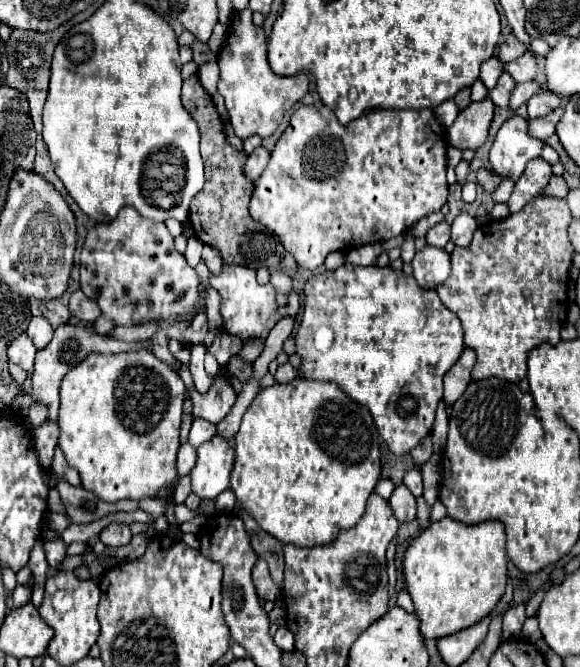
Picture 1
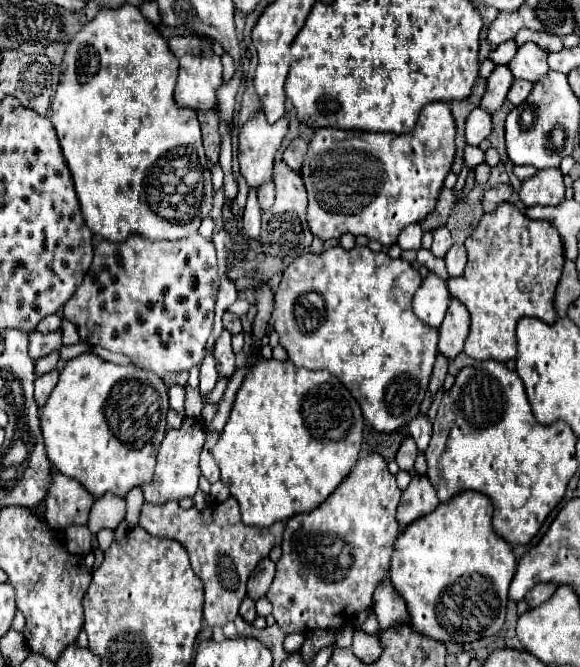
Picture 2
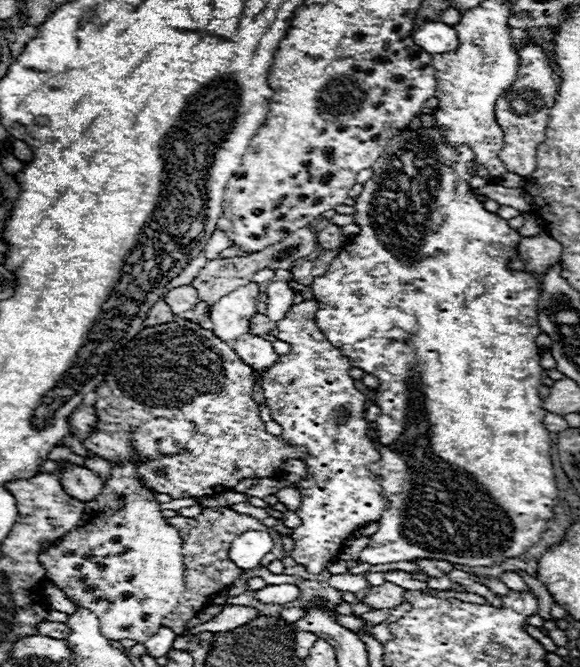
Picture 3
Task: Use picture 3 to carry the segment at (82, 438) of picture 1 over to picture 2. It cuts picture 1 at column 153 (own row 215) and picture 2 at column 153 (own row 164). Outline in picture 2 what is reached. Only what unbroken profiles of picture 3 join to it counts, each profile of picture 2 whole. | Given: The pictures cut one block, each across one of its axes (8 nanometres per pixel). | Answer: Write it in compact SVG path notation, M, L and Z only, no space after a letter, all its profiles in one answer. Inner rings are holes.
M98 354L72 358L60 372L60 380L40 412L48 460L60 474L78 480L92 496L100 498L106 492L112 492L124 498L132 488L148 484L154 476L156 454L166 434L166 412L168 388L154 372L132 364L120 366L100 358Z

